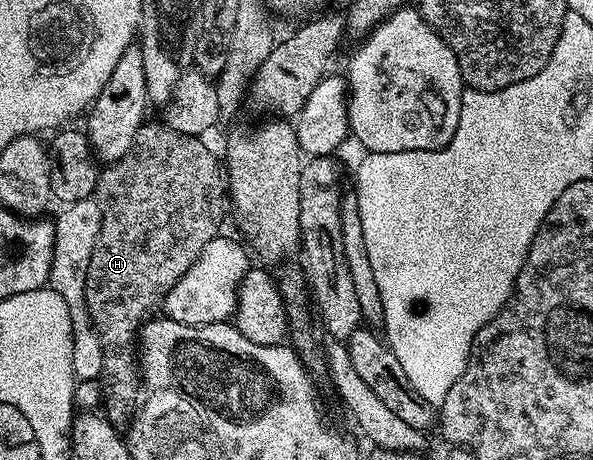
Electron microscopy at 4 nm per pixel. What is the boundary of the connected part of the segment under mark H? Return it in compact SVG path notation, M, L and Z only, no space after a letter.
M143 122L140 130L136 130L136 142L132 142L132 150L124 158L105 165L98 173L100 234L96 238L96 250L92 250L86 279L86 305L104 354L101 407L106 421L119 430L129 429L144 396L140 360L136 355L140 329L151 319L150 311L161 305L168 290L188 274L188 266L200 258L204 246L220 234L222 204L224 208L224 172L219 157L217 160L205 144L207 141L180 134L164 122L150 123Z

